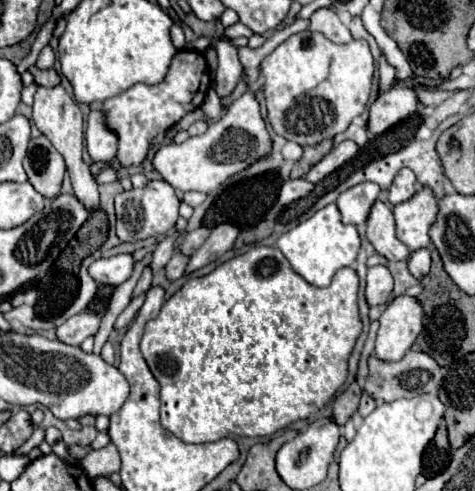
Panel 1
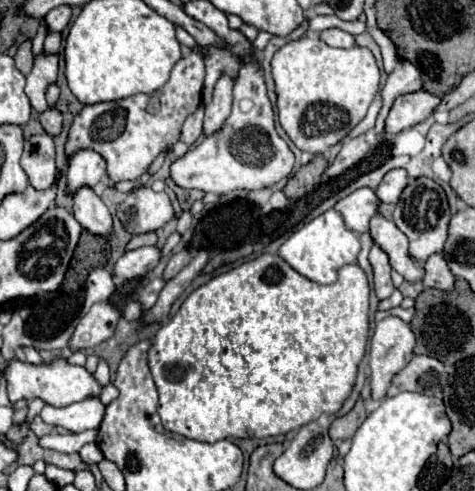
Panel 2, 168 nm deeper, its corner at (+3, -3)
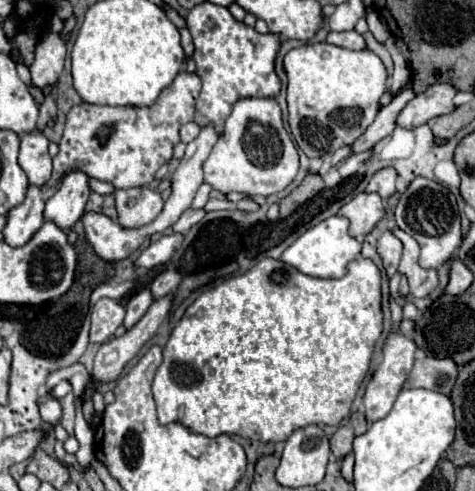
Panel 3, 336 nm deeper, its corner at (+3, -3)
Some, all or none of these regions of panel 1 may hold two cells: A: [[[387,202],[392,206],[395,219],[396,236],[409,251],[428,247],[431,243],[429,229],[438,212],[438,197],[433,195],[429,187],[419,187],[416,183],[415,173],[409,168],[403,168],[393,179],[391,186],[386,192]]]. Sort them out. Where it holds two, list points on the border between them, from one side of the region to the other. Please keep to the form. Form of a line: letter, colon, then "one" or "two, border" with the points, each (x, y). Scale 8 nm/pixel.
A: two, border (419, 187), (409, 199), (392, 204)

